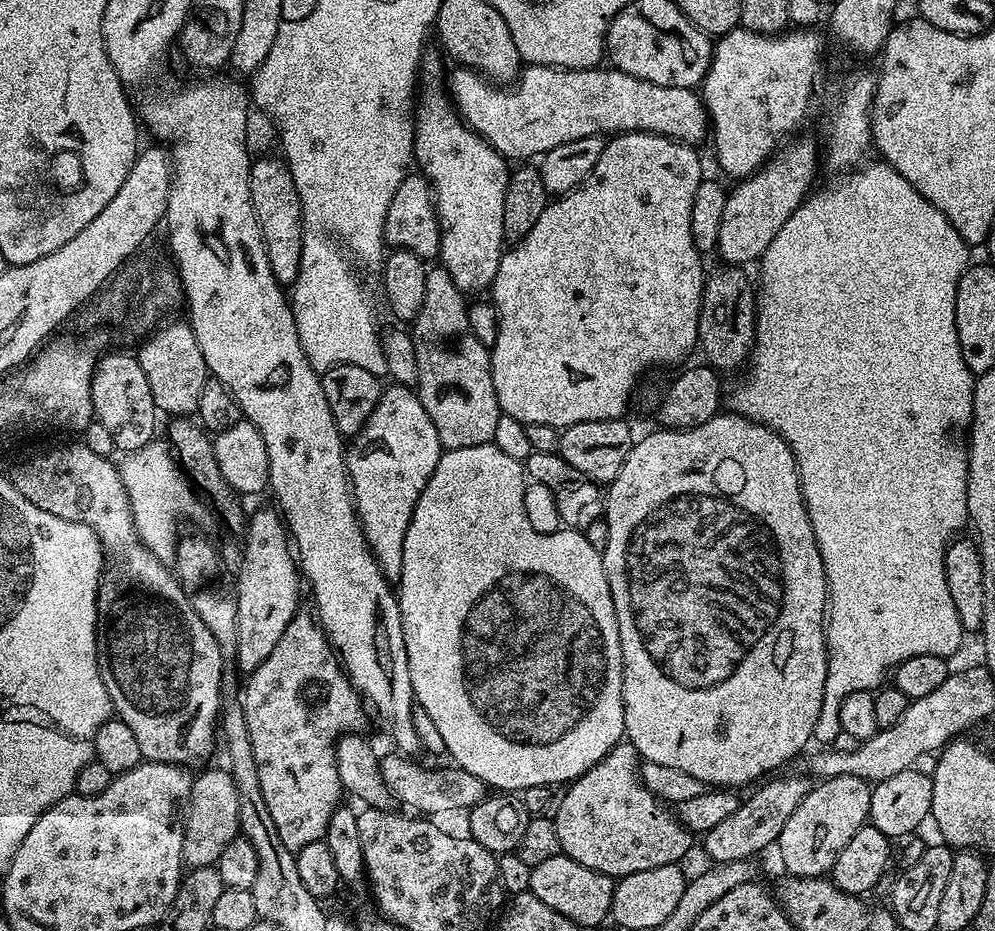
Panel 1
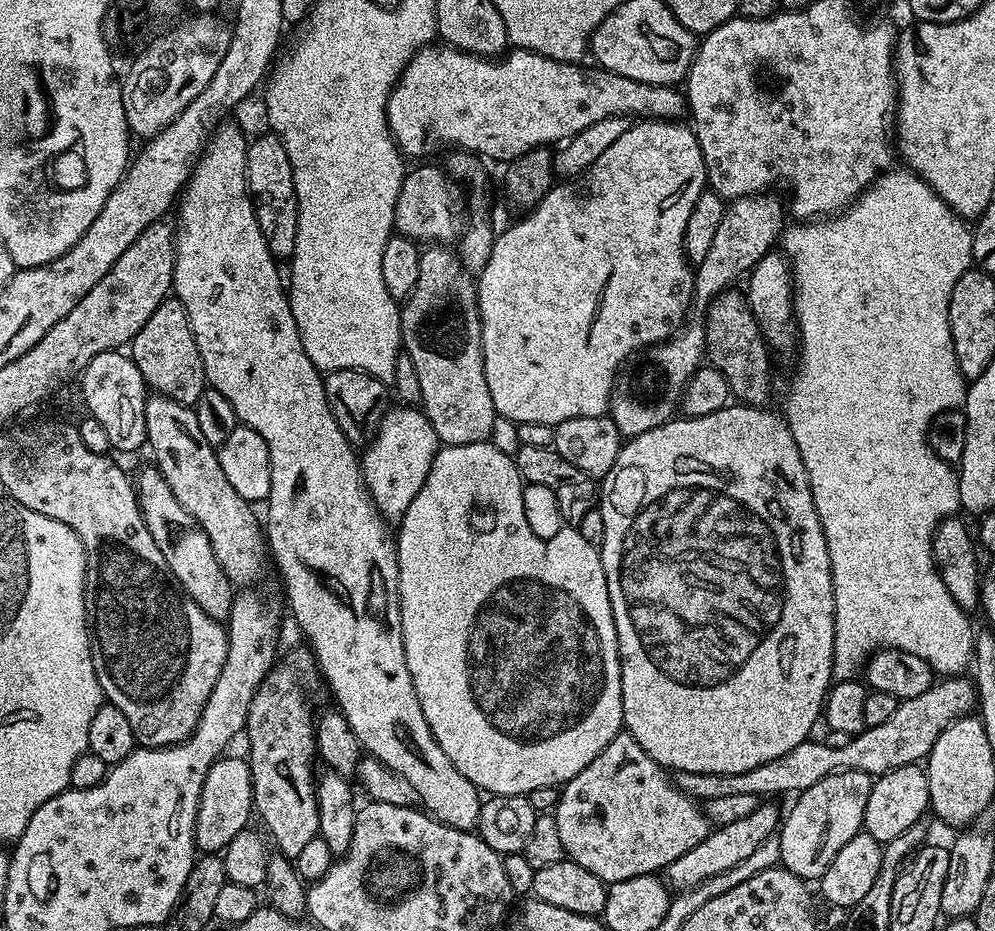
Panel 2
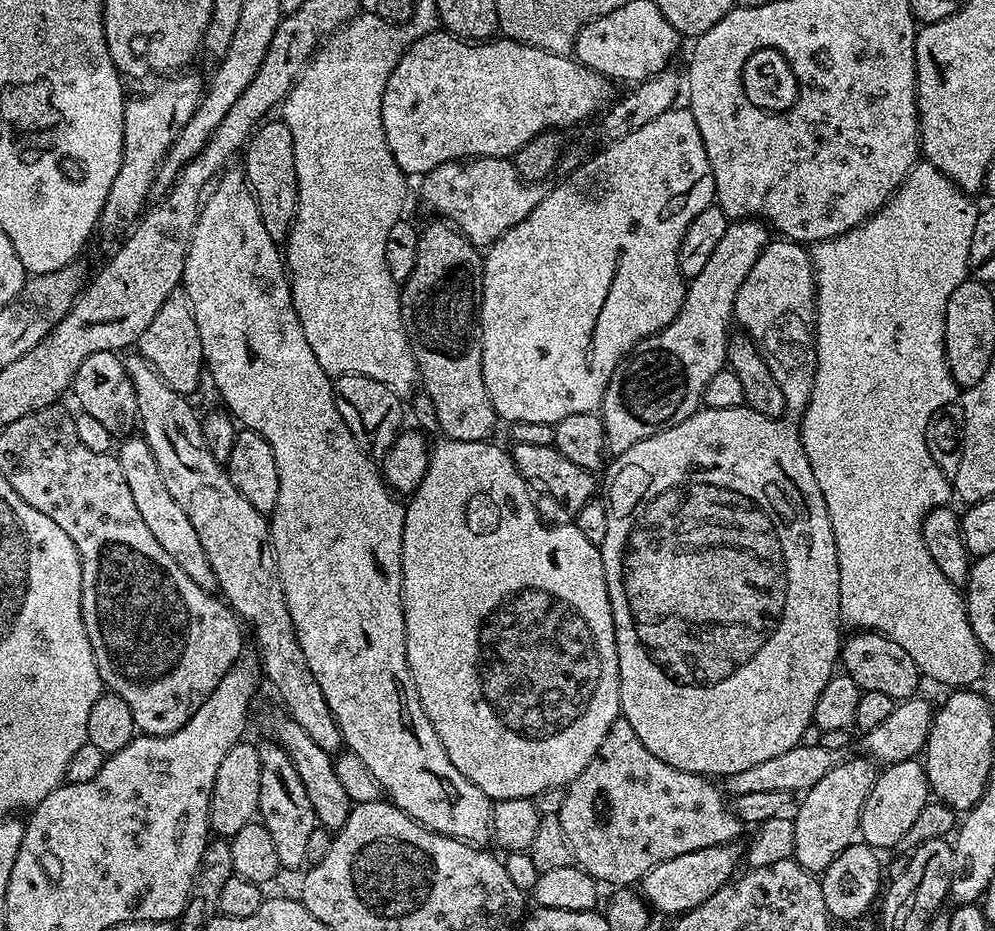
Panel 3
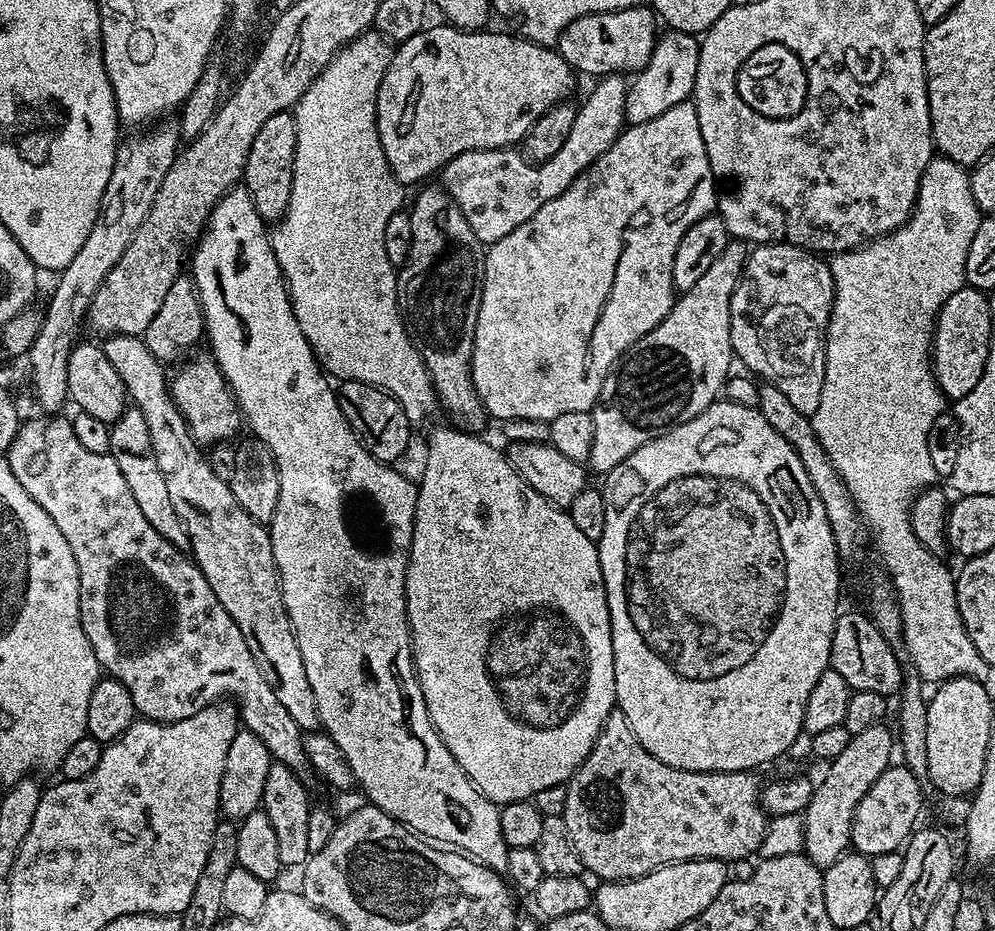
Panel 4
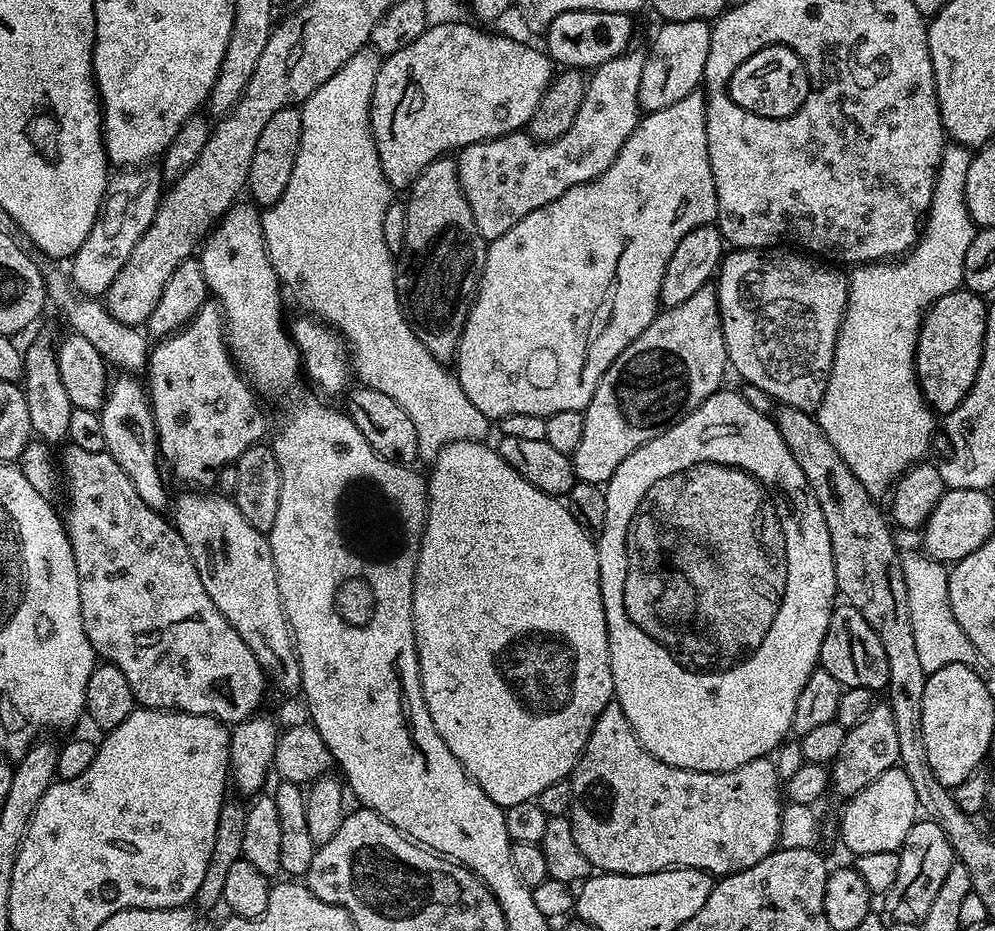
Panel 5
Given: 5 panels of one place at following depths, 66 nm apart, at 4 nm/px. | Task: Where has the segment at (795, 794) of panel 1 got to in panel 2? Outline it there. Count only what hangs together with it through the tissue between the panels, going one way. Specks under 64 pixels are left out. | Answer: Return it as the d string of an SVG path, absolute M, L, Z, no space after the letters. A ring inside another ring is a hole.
M761 803L760 807L754 810L754 814L742 818L742 822L722 824L709 831L708 837L698 842L694 850L686 850L686 854L682 854L678 862L674 862L666 869L667 883L676 890L697 888L702 882L706 882L706 878L714 878L714 874L722 874L738 866L738 862L750 858L750 854L754 854L754 850L758 850L762 842L773 839L774 833L782 823L782 812L772 804L775 803Z

